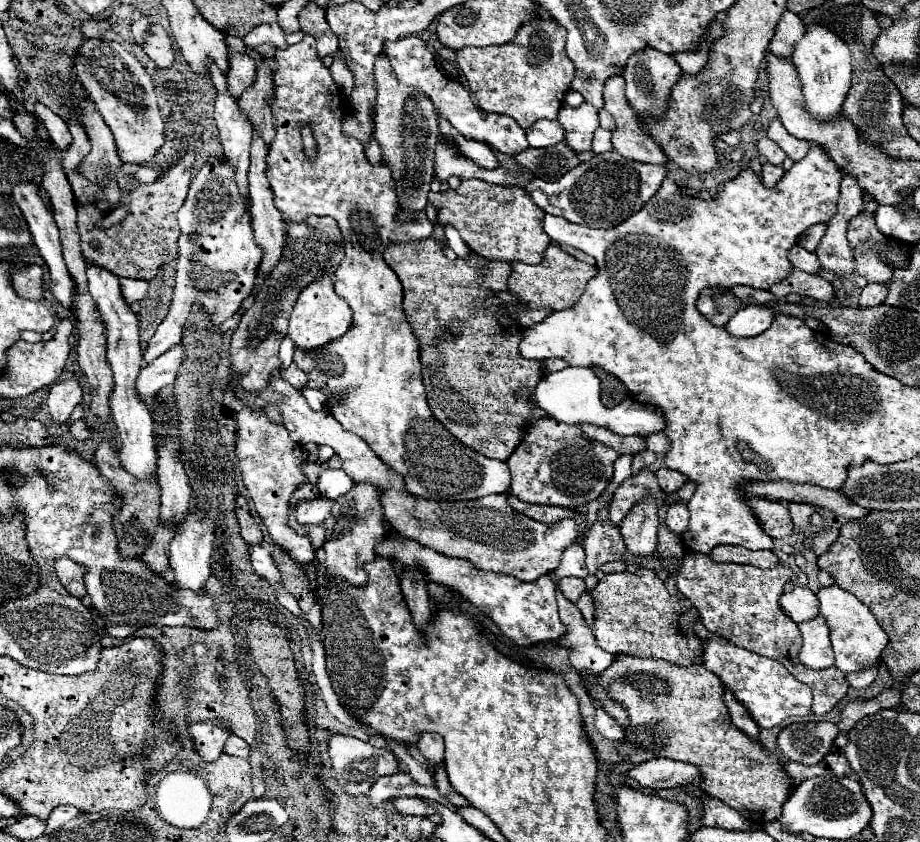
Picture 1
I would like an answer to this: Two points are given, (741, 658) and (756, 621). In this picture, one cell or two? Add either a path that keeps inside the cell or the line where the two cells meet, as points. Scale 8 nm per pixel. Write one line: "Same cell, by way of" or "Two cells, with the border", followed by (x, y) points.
Two cells, with the border (699, 617), (703, 620), (703, 625), (707, 631), (718, 636), (724, 636), (731, 643), (755, 651), (755, 653), (763, 657), (780, 661), (794, 675)

